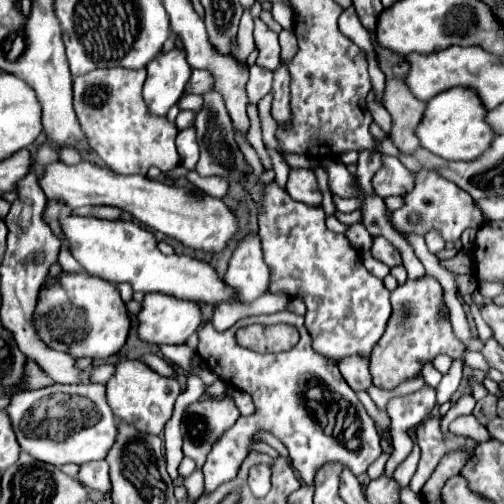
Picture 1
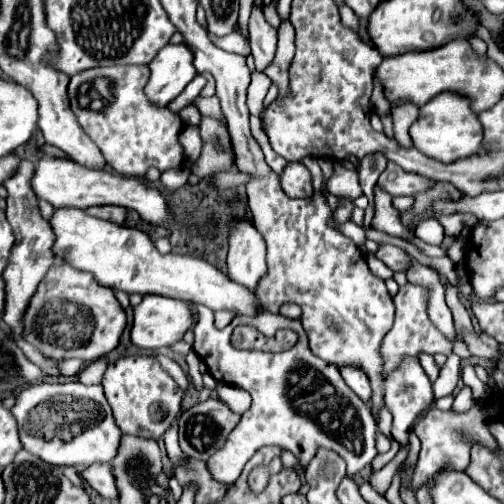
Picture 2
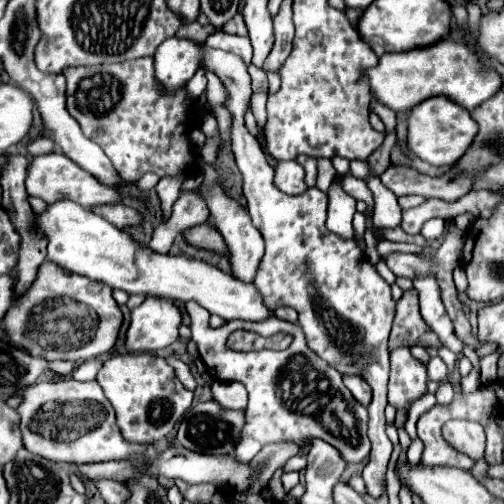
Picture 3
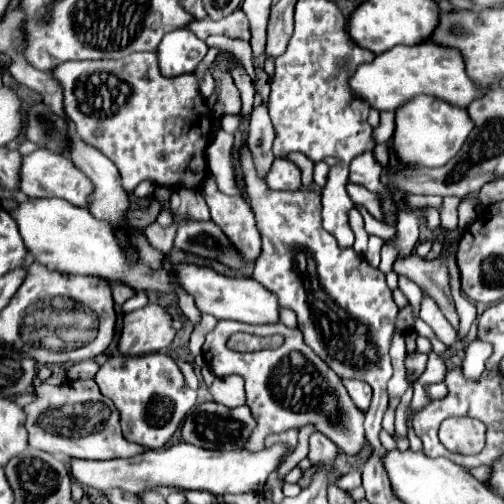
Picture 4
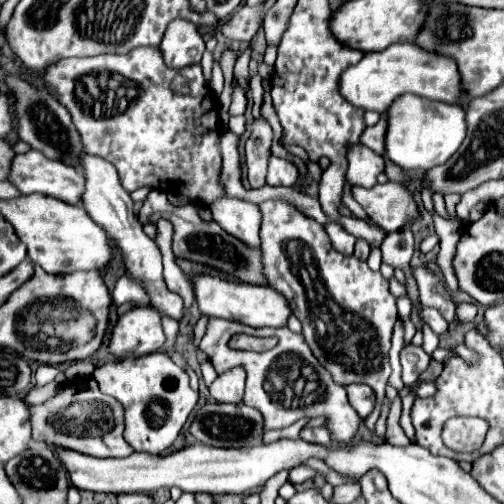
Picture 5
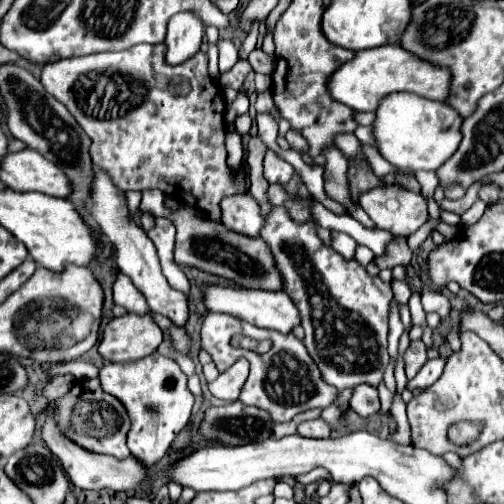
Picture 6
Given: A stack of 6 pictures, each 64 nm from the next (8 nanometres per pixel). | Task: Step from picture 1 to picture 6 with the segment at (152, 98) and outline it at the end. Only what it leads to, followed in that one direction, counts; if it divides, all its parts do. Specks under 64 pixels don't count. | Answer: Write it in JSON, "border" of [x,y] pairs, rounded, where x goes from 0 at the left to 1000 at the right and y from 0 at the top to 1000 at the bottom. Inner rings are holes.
{"border":[[[357,24],[341,32],[341,40],[333,44],[333,67],[325,79],[333,127],[349,131],[389,111],[389,103],[397,103],[397,91],[401,91],[401,71],[405,71],[405,52],[385,28]]]}

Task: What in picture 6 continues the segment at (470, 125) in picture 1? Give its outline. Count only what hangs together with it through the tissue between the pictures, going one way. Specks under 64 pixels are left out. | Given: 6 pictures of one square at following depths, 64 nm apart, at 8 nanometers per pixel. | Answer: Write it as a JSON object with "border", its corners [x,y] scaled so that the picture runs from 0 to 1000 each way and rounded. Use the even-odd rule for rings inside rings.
{"border":[[[786,183],[766,190],[742,238],[742,270],[754,290],[754,306],[794,337],[869,337],[905,298],[917,274],[917,230],[885,202],[833,194],[810,183]]]}

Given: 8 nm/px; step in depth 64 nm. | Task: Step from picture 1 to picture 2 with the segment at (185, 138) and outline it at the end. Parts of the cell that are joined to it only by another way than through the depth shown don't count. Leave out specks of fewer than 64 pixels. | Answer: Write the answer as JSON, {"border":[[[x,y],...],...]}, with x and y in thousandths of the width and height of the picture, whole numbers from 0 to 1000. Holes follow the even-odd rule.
{"border":[[[369,250],[361,262],[357,262],[357,286],[365,294],[365,310],[369,310],[369,321],[373,325],[385,325],[397,310],[397,294],[401,294],[401,282],[397,282],[397,266],[393,266],[393,250]]]}

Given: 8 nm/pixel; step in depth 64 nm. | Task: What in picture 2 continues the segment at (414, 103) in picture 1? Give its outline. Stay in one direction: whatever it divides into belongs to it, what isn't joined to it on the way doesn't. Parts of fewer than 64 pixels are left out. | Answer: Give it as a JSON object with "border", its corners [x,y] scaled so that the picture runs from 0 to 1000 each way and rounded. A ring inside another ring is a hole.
{"border":[[[786,206],[786,214],[778,214],[782,274],[798,294],[817,290],[817,274],[813,274],[810,258],[829,238],[829,226],[833,226],[833,214],[825,214],[821,206]]]}

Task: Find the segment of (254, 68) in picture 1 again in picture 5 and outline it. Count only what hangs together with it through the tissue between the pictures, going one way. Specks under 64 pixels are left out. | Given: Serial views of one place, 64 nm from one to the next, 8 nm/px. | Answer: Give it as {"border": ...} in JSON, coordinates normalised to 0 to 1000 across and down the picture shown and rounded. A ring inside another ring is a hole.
{"border":[[[508,234],[500,246],[500,266],[488,278],[488,337],[500,373],[516,373],[528,365],[532,317],[540,310],[540,278],[544,258],[528,234]]]}

